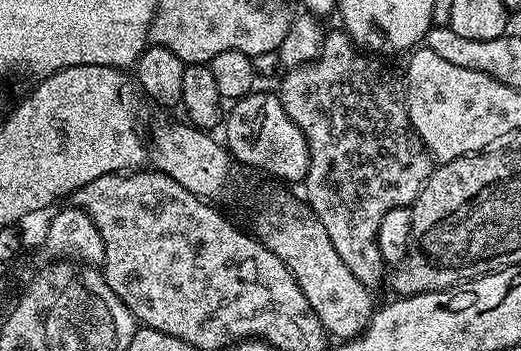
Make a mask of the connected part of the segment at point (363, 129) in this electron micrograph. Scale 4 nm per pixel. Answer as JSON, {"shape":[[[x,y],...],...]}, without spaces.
{"shape":[[[336,28],[332,31],[329,29],[324,35],[324,43],[320,45],[320,55],[312,62],[306,63],[305,66],[289,69],[285,73],[288,75],[280,82],[280,90],[278,89],[282,108],[286,108],[286,116],[290,116],[290,120],[294,120],[294,124],[298,124],[298,128],[302,128],[310,148],[310,168],[302,183],[304,194],[308,197],[309,207],[307,206],[307,209],[320,221],[322,228],[326,228],[326,236],[330,236],[330,244],[334,244],[334,252],[338,252],[338,256],[342,256],[342,264],[346,264],[346,268],[350,268],[350,272],[354,272],[354,276],[358,280],[362,280],[362,284],[369,288],[376,288],[376,285],[383,280],[384,269],[386,269],[386,263],[376,239],[378,224],[382,220],[382,216],[386,216],[386,212],[399,206],[411,207],[434,169],[433,159],[428,151],[420,145],[416,135],[412,133],[412,125],[408,123],[408,109],[404,103],[404,86],[401,79],[399,82],[380,62],[383,61],[379,57],[369,56],[357,49],[343,29]]]}

